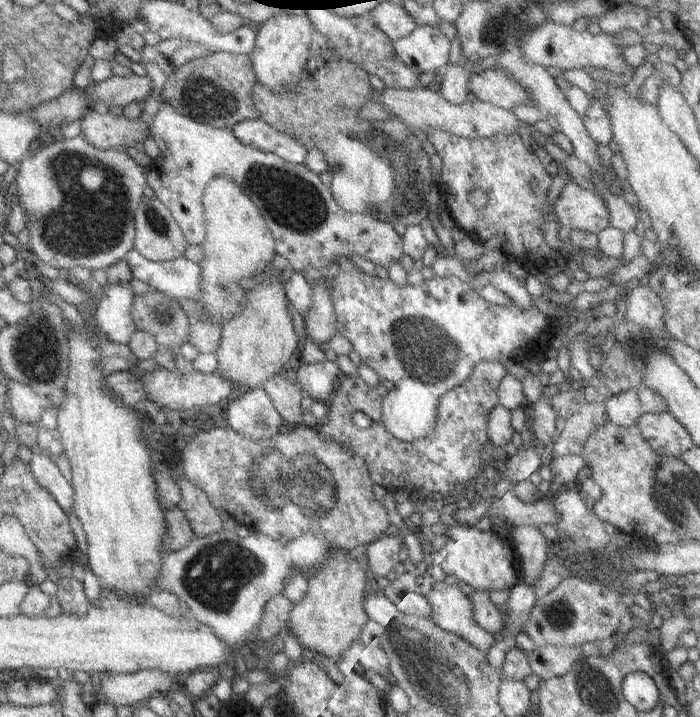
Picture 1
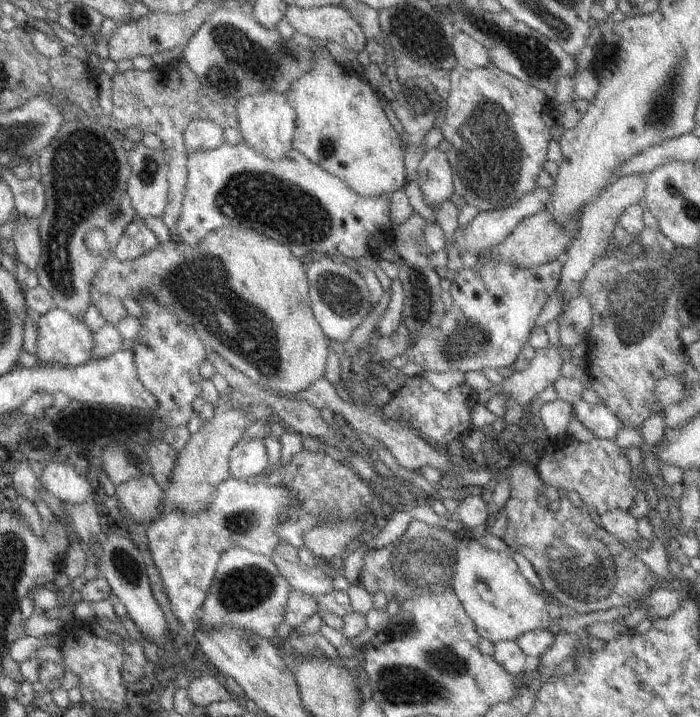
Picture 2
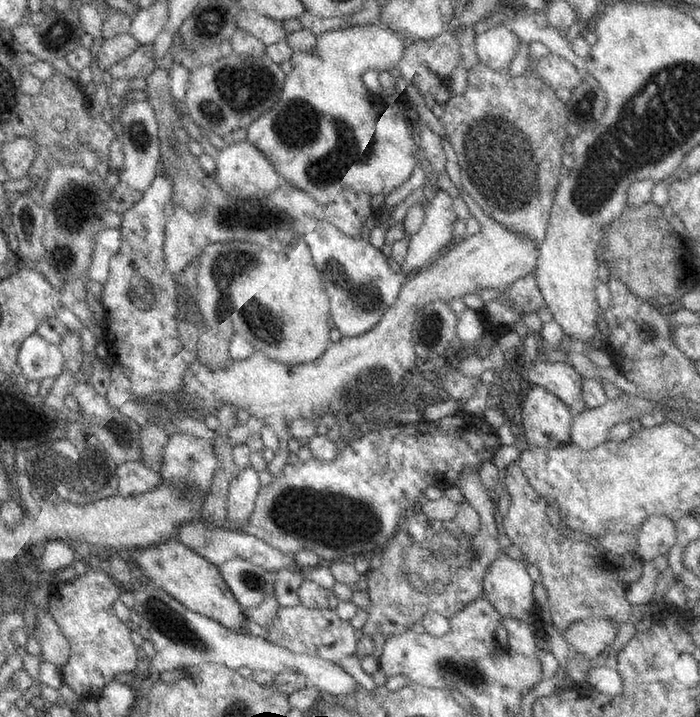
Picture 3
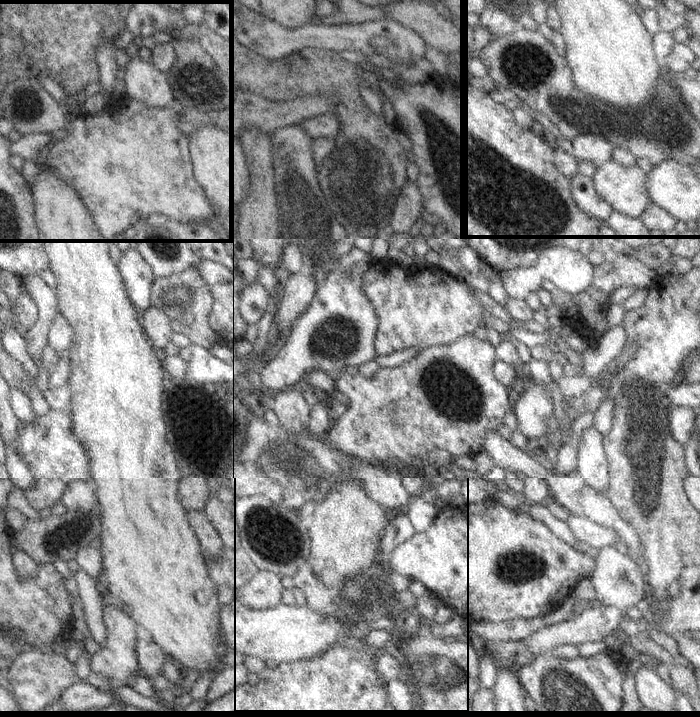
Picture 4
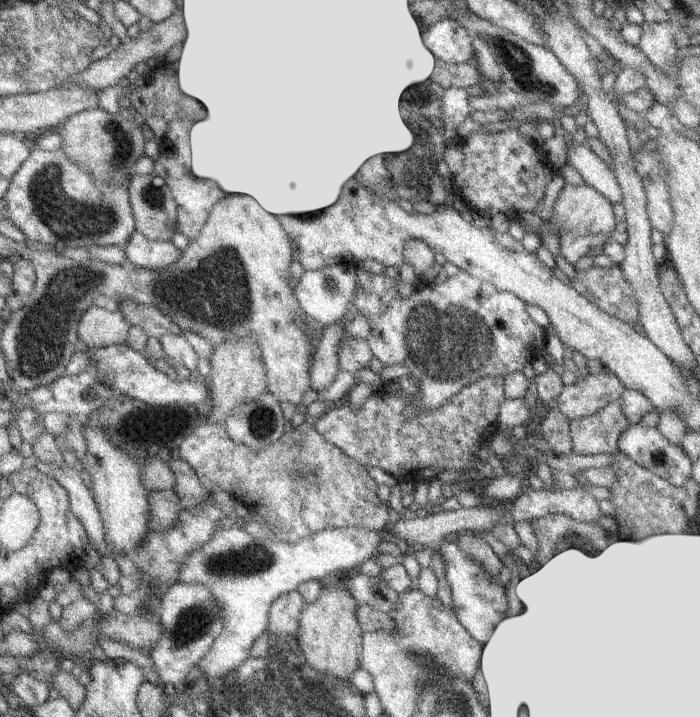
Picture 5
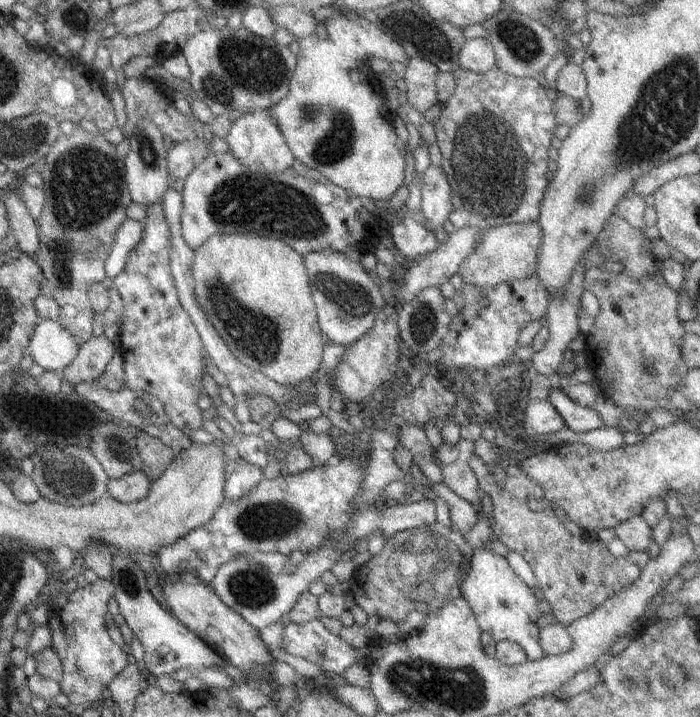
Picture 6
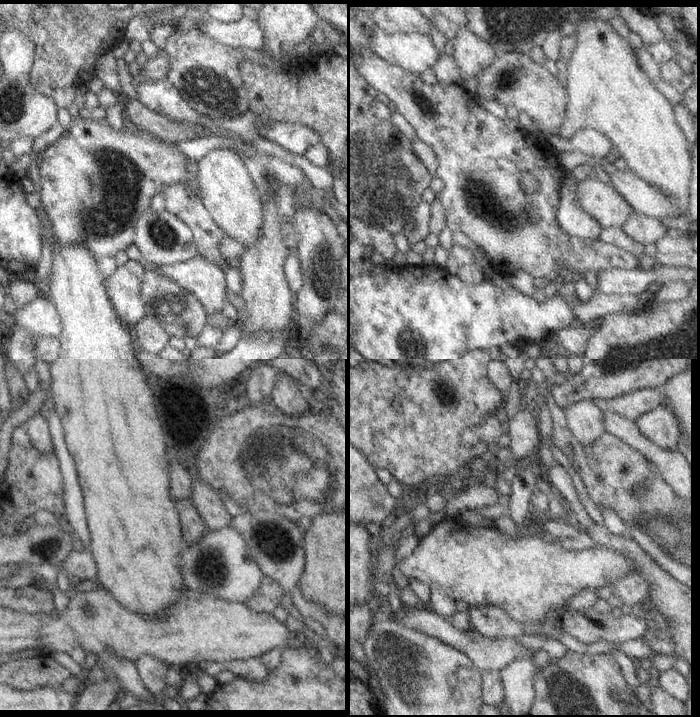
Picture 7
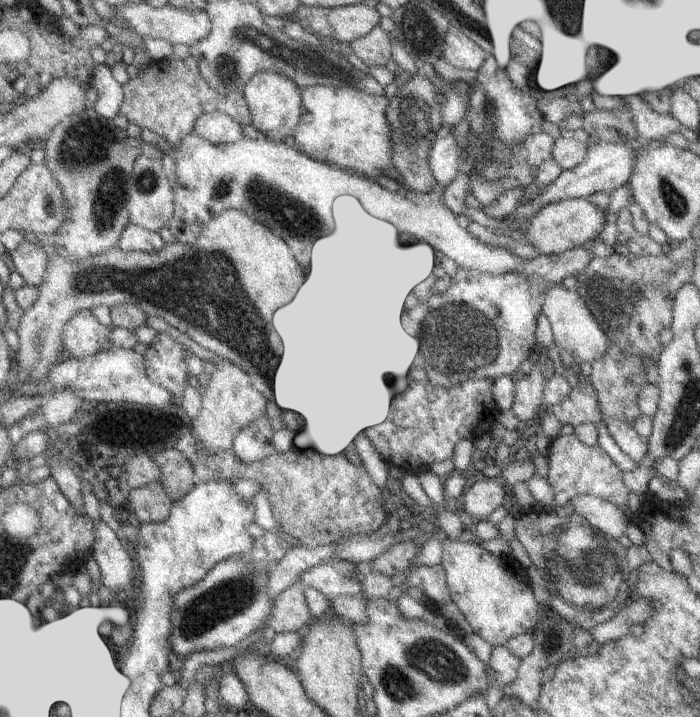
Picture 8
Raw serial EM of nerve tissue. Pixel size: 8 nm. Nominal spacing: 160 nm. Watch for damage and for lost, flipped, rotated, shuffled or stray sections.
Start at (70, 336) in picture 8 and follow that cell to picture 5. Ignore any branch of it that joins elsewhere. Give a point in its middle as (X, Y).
(96, 328)

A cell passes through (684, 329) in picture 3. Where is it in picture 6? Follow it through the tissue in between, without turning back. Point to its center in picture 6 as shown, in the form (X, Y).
(697, 352)

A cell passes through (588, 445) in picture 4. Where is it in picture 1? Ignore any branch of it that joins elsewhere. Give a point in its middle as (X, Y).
(623, 410)

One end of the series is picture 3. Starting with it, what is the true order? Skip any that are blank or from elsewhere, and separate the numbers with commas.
3, 6, 2, 8, 5, 1, 7, 4

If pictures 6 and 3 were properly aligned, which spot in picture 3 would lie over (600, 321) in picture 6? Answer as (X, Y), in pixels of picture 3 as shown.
(607, 312)

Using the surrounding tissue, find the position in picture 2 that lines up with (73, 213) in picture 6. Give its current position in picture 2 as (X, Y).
(73, 213)

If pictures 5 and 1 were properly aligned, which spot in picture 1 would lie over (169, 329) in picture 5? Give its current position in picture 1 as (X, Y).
(163, 337)

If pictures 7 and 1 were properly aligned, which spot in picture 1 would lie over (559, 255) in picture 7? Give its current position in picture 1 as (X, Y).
(557, 257)

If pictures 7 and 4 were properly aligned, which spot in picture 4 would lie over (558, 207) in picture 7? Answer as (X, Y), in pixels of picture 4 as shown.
(563, 196)

